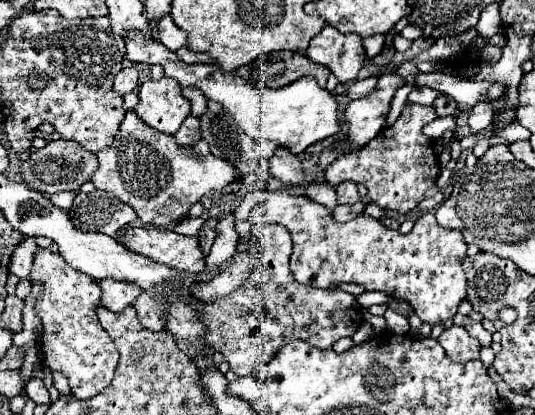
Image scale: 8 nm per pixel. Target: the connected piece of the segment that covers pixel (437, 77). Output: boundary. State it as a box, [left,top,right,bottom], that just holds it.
[416,72,506,112]

